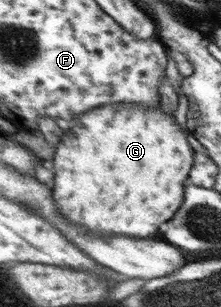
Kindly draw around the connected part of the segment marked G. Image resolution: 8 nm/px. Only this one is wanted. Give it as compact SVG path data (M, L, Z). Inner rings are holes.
M158 102L152 106L108 103L71 118L69 126L55 148L53 159L52 198L60 214L98 233L122 233L136 238L156 235L158 225L172 219L180 209L194 163L195 151L188 142L188 133L180 128L174 114L160 108Z

